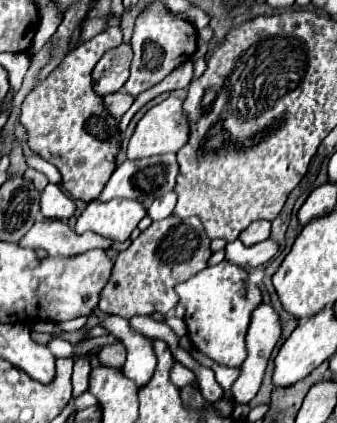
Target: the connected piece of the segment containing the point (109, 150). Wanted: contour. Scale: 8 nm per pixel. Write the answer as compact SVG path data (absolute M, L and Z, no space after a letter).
M114 23L104 33L92 37L90 41L80 44L68 53L50 75L36 89L32 89L22 103L20 123L26 129L28 147L34 153L38 153L42 159L50 161L52 165L56 165L60 169L60 173L64 177L64 189L76 201L90 203L90 201L98 199L104 185L108 183L108 177L116 169L116 157L118 157L118 151L122 145L122 133L118 129L118 121L114 117L110 117L110 113L104 109L102 97L96 95L96 91L92 87L92 69L108 49L112 49L120 43L122 43L122 29L118 23Z

